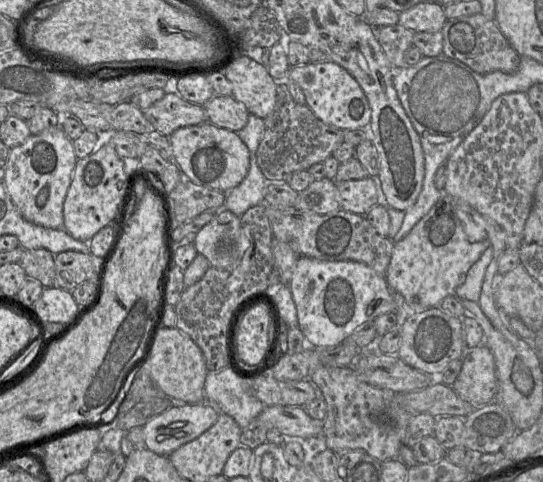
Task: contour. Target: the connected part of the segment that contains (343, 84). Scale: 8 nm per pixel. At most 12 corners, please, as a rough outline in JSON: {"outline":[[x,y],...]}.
{"outline":[[329,60],[291,67],[323,123],[341,130],[370,124],[354,77]]}

